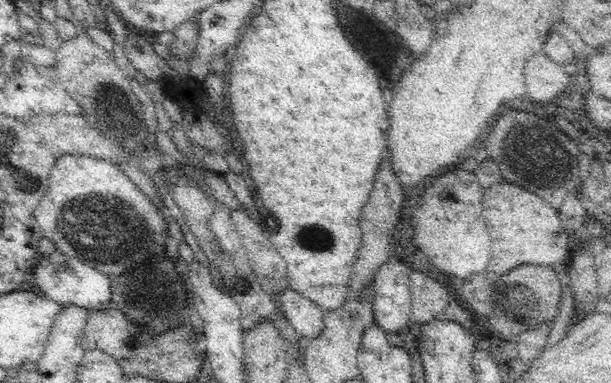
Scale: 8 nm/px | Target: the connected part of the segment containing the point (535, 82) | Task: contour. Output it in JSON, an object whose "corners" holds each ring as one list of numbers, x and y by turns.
{"corners":[[541,52,529,58,524,65,524,82,530,102,549,102,565,92,570,77,561,65]]}

